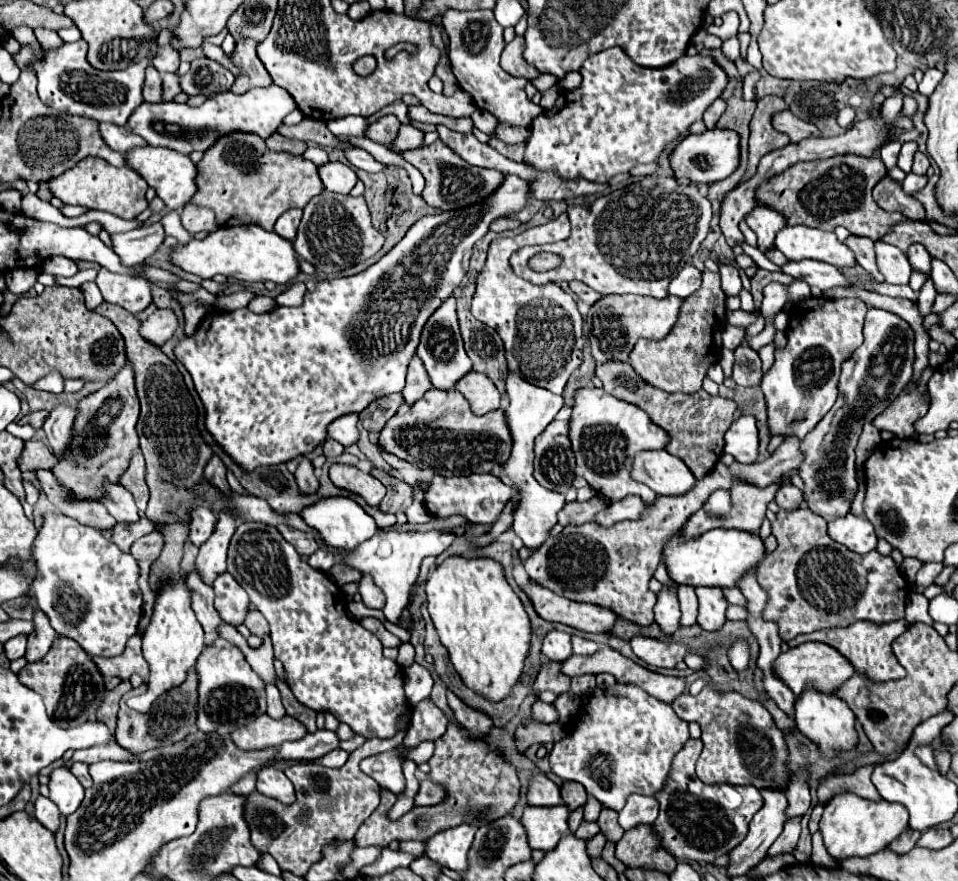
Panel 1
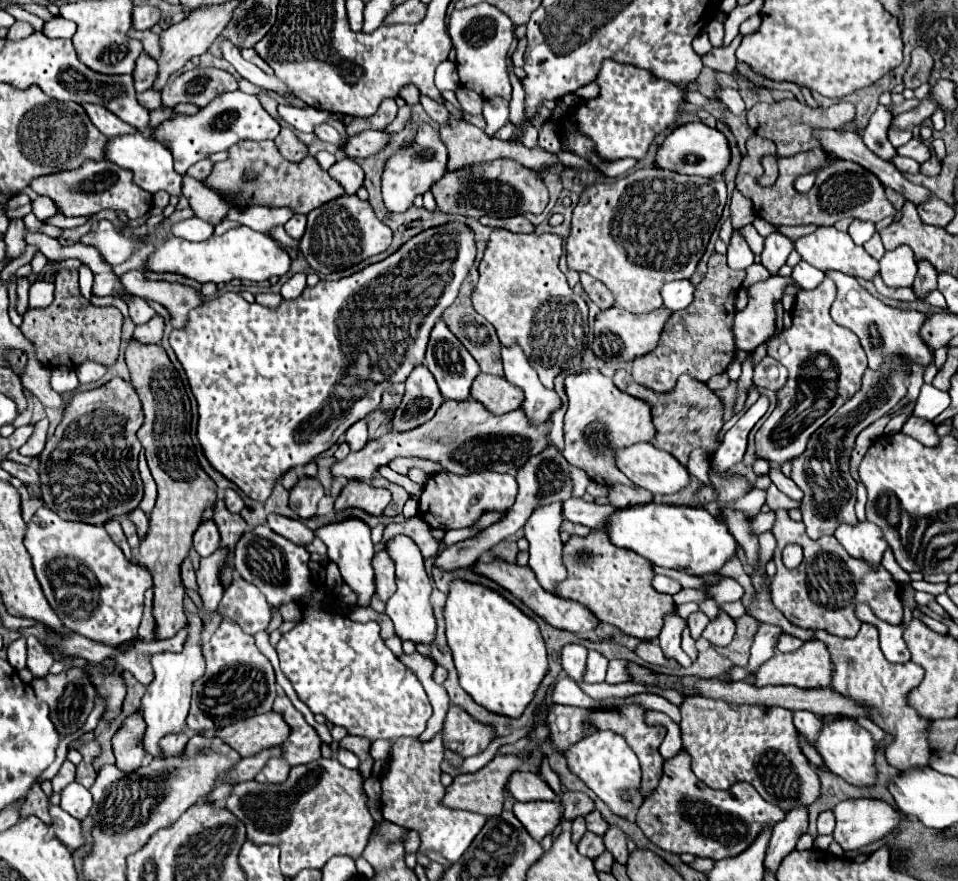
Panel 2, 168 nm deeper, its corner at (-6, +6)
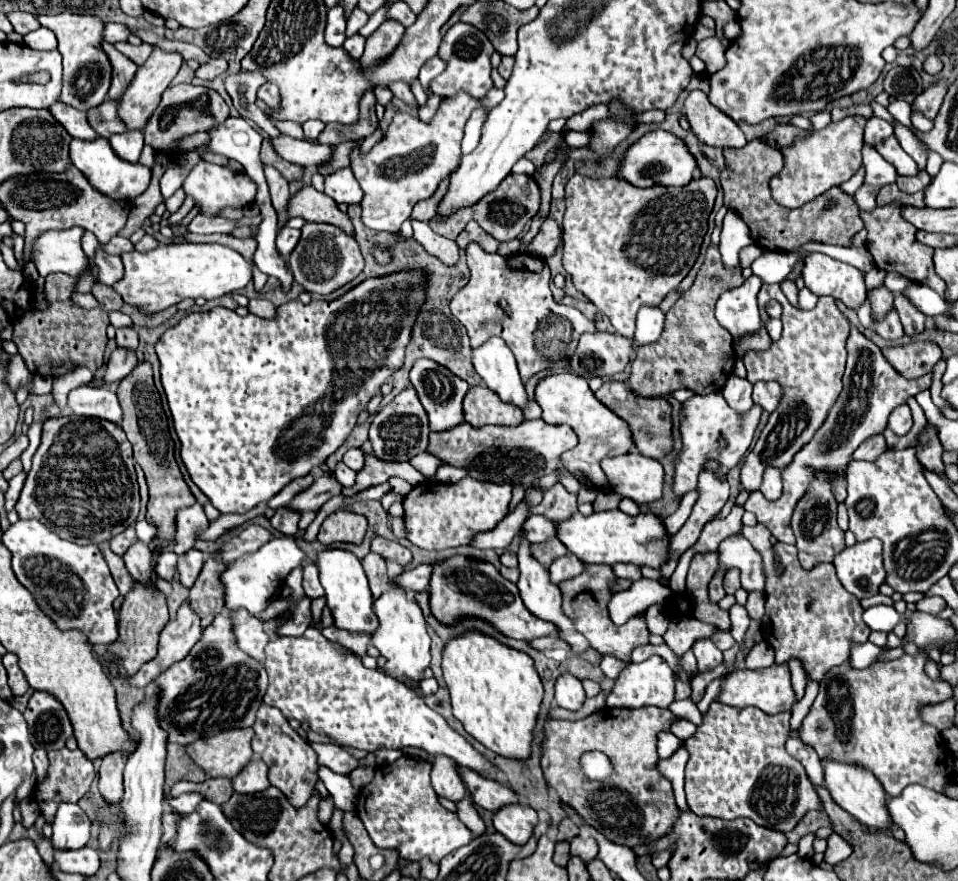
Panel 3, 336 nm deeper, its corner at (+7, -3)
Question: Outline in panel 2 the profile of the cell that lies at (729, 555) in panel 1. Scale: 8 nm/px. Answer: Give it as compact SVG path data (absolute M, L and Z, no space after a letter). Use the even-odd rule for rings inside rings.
M657 502L627 506L617 510L615 516L609 516L607 522L597 524L595 530L607 532L611 544L617 544L617 548L633 550L657 566L675 568L697 576L719 572L719 568L735 556L735 538L723 522L715 520L703 508Z

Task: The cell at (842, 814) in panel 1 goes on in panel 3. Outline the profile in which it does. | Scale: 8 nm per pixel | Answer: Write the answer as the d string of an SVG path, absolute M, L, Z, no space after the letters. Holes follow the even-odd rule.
M832 833L832 835L828 837L828 849L826 849L826 853L824 853L824 861L826 861L826 863L836 865L836 863L840 863L842 859L850 857L850 853L852 853L852 845L850 845L844 837L840 837L838 833Z

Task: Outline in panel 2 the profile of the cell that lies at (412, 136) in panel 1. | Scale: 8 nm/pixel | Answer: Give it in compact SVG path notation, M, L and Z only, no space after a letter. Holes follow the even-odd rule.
M375 130L359 132L351 138L347 138L347 142L341 150L347 158L367 158L367 156L379 152L387 144L389 136L391 134L387 134L387 132L375 132Z

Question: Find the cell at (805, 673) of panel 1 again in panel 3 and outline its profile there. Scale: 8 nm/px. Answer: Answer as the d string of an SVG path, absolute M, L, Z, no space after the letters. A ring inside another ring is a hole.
M774 663L766 669L756 669L756 671L750 671L750 669L732 671L720 689L718 701L732 705L732 707L750 707L752 705L752 707L758 707L770 715L790 711L792 705L796 703L796 693L792 689L788 663L780 663L780 665Z

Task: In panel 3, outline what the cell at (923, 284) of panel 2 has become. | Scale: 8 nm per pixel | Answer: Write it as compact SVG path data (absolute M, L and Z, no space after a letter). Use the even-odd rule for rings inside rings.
M902 293L896 295L894 299L894 307L898 309L900 313L900 319L902 319L902 325L904 325L904 333L908 335L914 335L914 333L920 333L924 327L926 327L926 315L916 309L908 297L904 297Z

